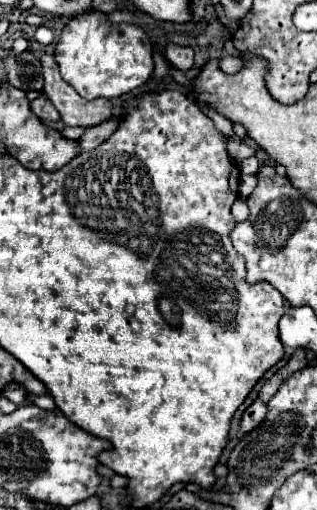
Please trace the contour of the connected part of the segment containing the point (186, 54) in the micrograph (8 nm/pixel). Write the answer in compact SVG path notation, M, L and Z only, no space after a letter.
M168 45L166 51L166 61L178 69L178 71L190 71L192 65L194 65L194 51L190 47L176 47L176 45Z

